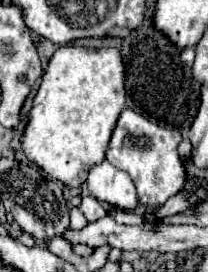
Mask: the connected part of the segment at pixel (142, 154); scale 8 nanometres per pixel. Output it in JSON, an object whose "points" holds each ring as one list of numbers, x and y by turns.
{"points":[[124,109,114,127,114,133,106,151,106,159,114,167,124,169,132,177,138,191,138,201,142,205,158,207,158,205,164,205,172,195,182,191,186,173,176,151,180,141,182,141,182,135,178,131,158,127,148,119,144,119,142,115,134,113,132,109]]}

